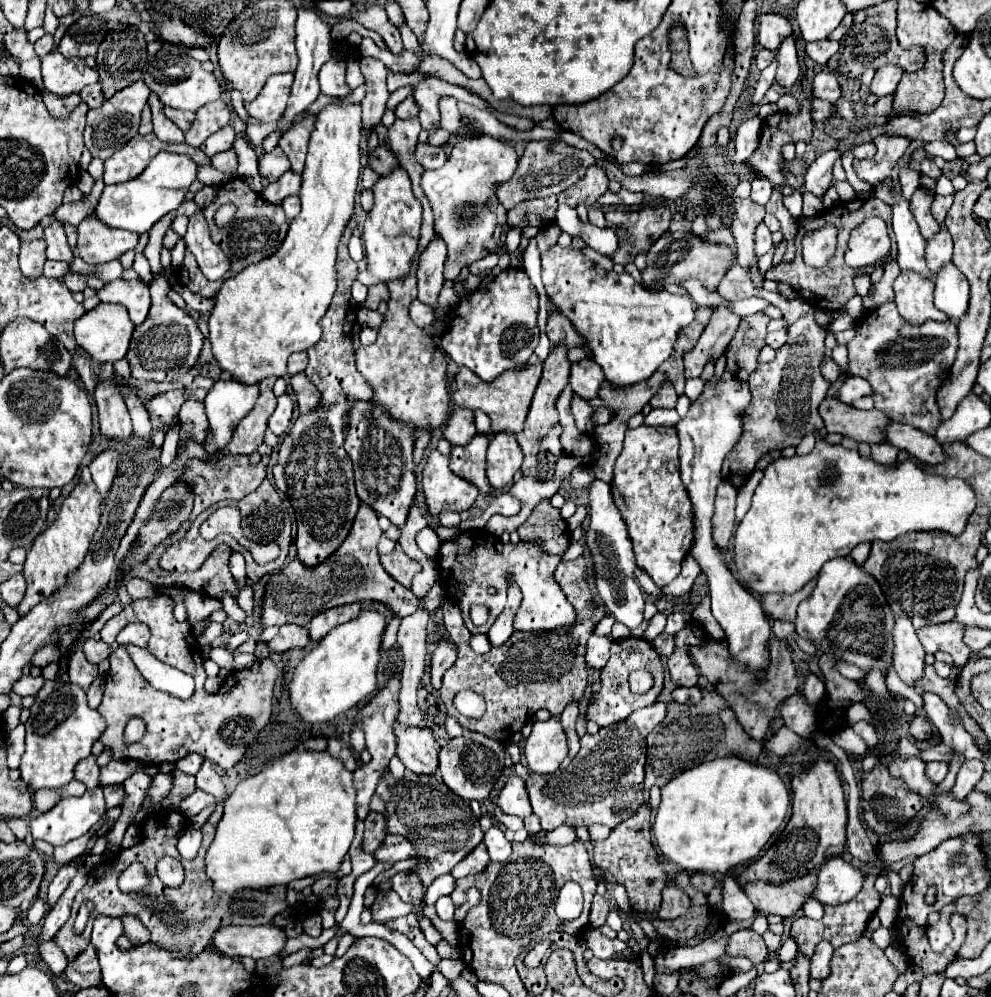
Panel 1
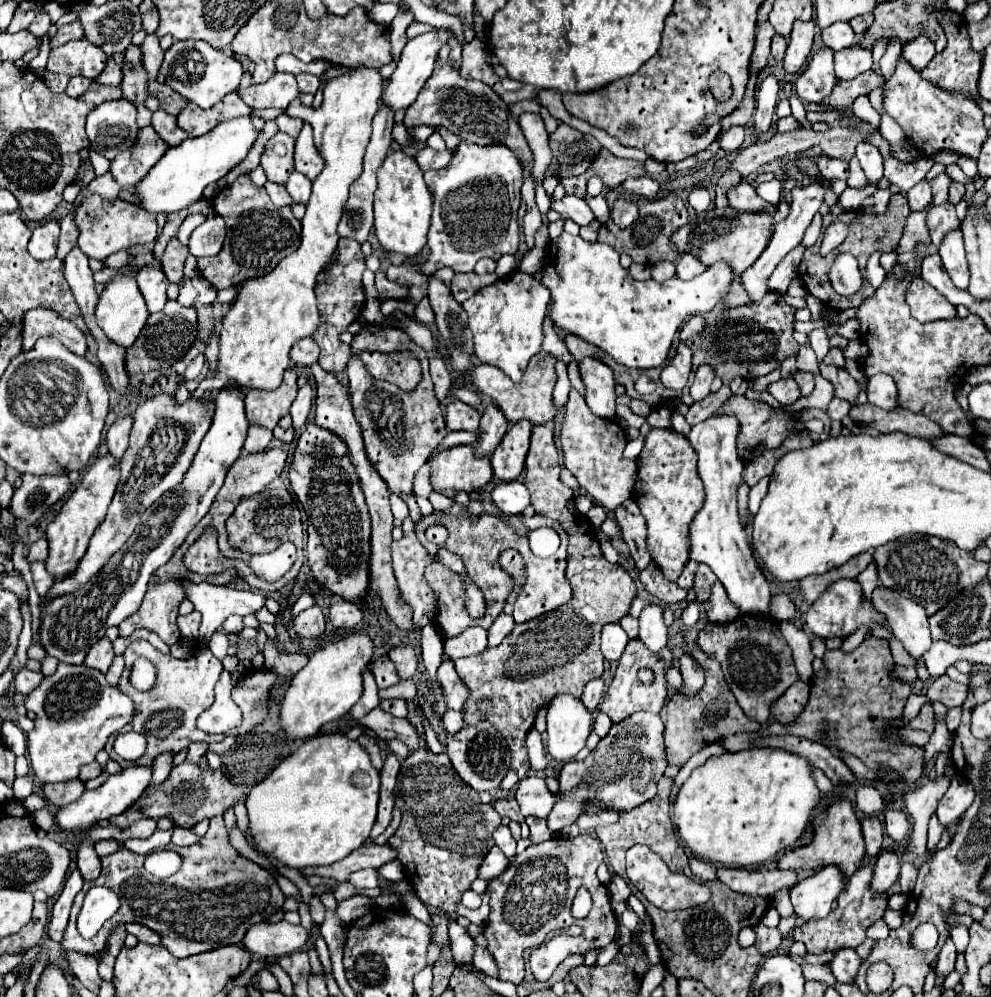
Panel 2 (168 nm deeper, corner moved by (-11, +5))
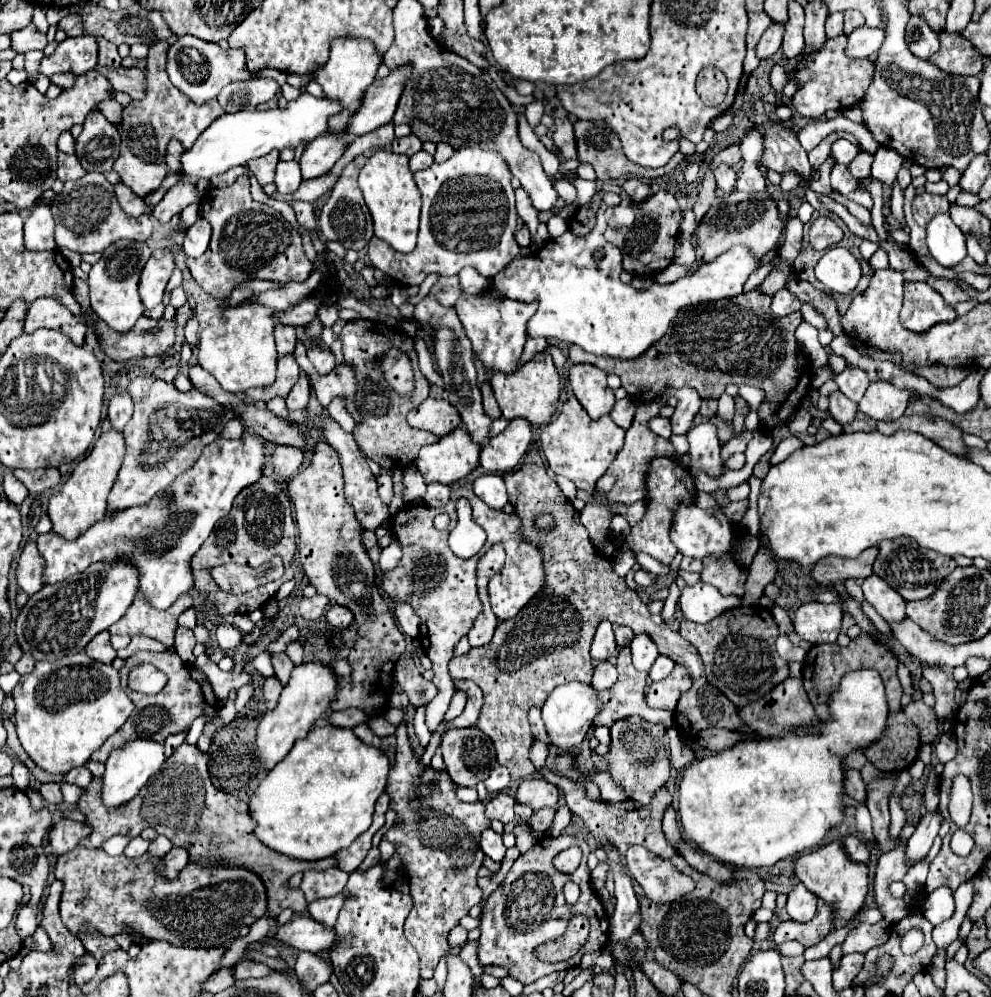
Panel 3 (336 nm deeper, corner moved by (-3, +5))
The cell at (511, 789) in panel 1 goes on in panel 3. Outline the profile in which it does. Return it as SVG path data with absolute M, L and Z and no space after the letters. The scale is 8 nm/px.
M545 777L537 779L523 779L517 791L517 803L529 805L533 811L543 809L543 807L555 807L561 797L561 791L557 785L549 783Z

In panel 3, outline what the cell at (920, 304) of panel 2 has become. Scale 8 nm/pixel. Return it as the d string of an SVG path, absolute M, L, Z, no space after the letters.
M905 283L905 299L901 309L901 323L905 329L923 333L931 327L957 319L957 311L927 283Z

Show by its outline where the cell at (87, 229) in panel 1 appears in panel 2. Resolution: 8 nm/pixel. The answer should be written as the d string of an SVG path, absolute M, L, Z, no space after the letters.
M99 195L87 197L83 205L77 207L75 219L79 225L79 241L77 245L81 251L91 259L107 259L111 253L117 253L121 249L133 247L133 245L145 245L153 243L157 239L157 223L153 215L147 215L147 211L139 211L133 203L121 201L121 199L101 199Z

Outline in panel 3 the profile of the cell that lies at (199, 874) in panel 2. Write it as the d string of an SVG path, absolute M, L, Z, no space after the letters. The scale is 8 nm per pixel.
M83 845L59 855L53 875L63 881L59 903L63 925L77 937L81 925L93 925L103 935L117 935L125 931L141 933L147 939L167 939L177 947L225 947L239 935L243 925L251 927L267 913L267 891L251 871L241 871L241 867L195 867L195 863L189 863L179 877L171 881L155 875L153 867L157 867L157 863L161 861L147 855L131 861L123 855L111 857L101 849L87 849Z

